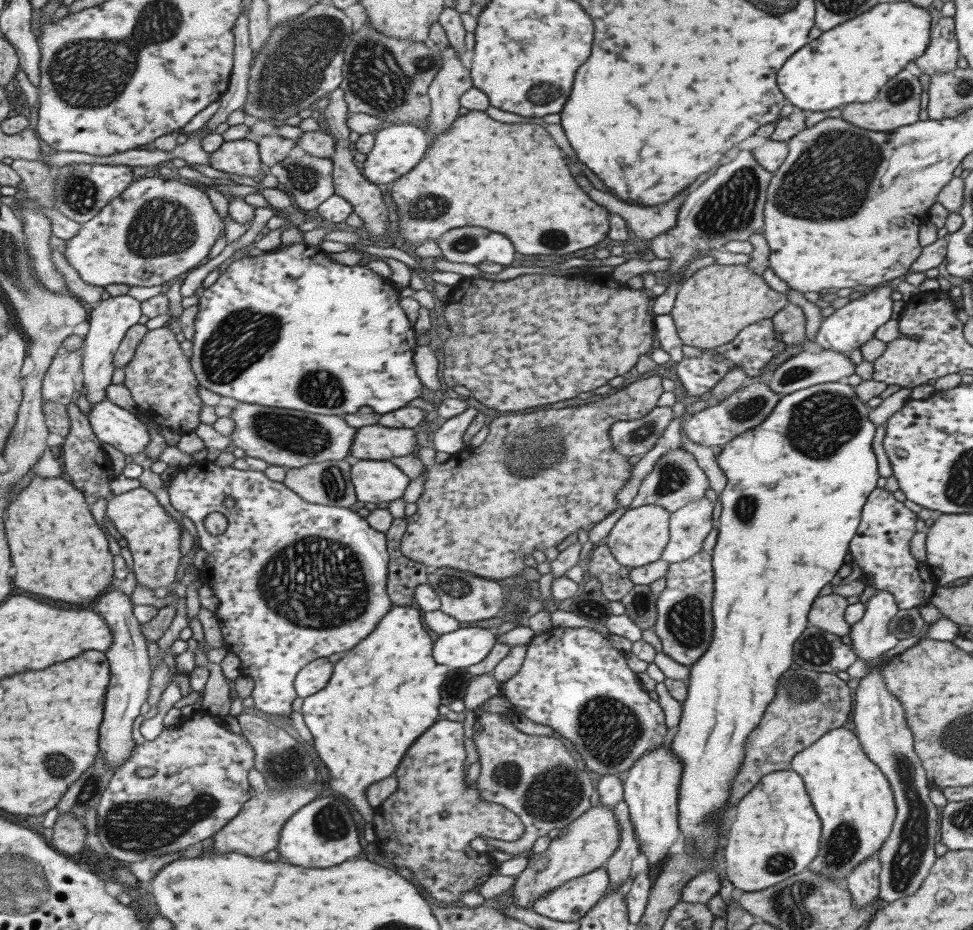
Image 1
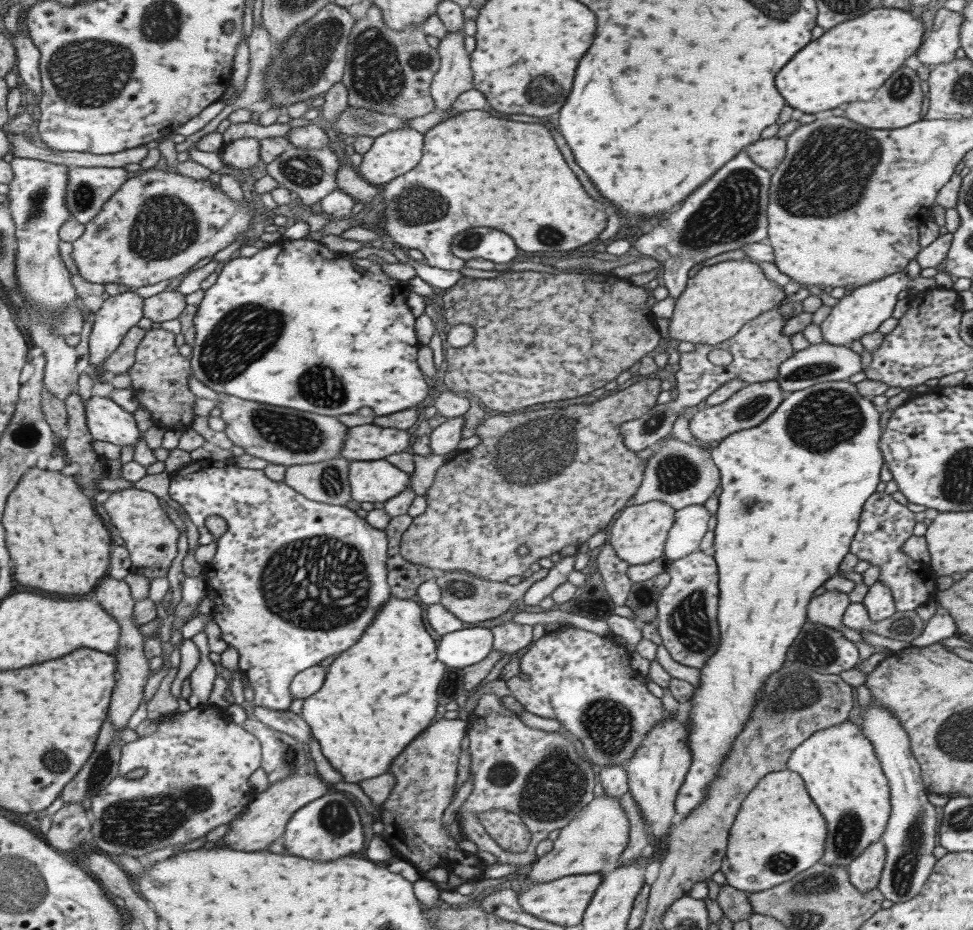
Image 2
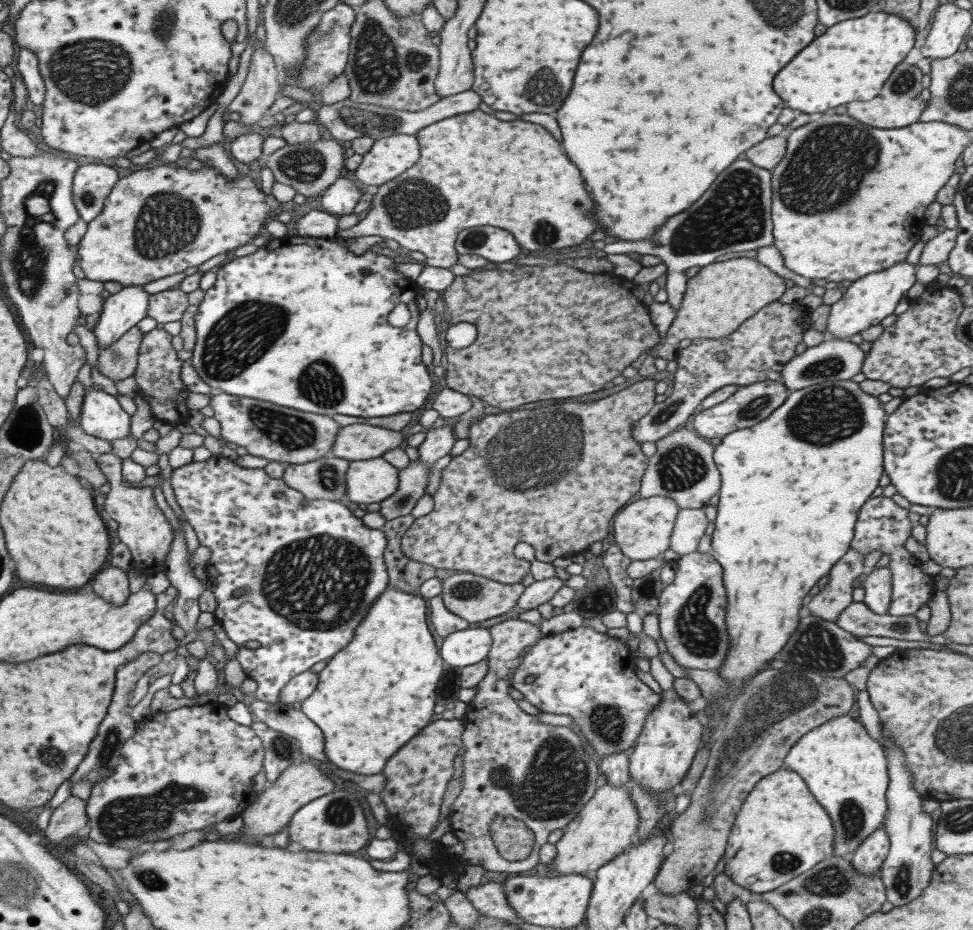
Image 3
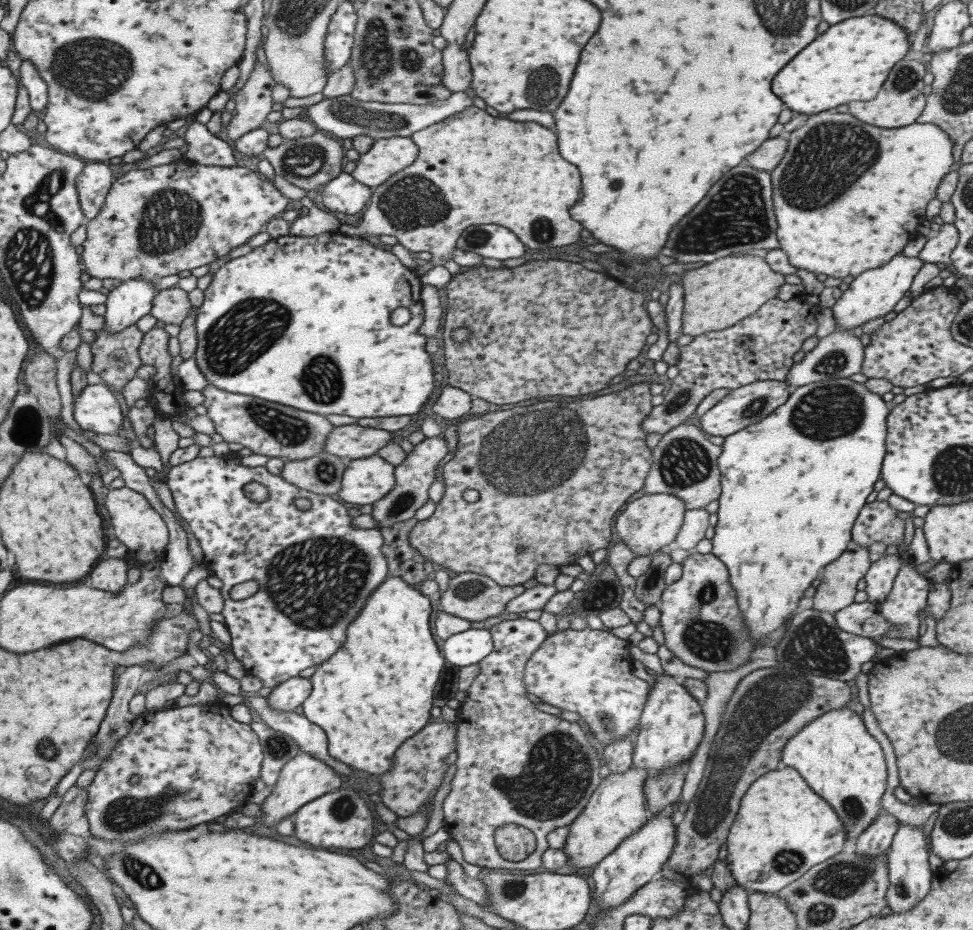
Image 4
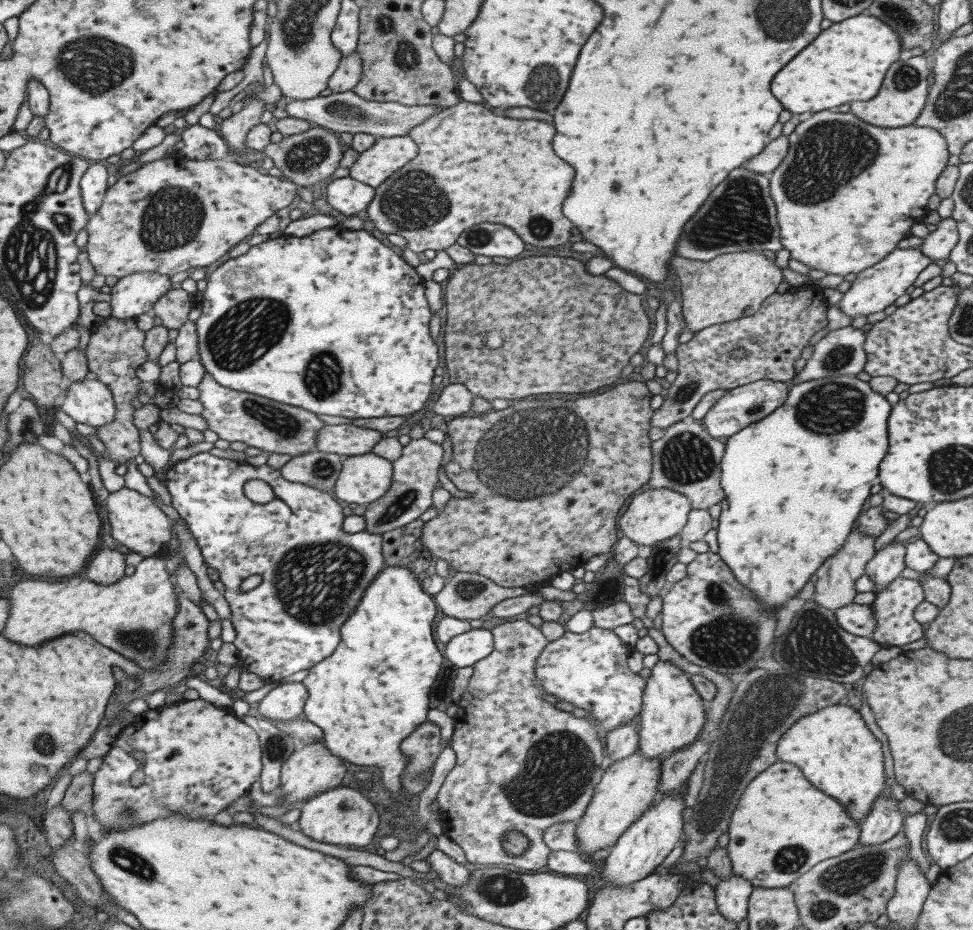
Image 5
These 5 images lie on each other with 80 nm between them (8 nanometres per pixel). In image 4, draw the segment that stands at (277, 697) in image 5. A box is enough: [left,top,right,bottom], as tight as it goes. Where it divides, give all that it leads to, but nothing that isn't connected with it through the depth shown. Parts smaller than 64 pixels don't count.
[267,678,311,711]

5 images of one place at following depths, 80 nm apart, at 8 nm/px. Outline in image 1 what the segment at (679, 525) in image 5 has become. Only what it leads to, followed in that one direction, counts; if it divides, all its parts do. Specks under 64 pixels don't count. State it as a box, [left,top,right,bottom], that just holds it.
[603,505,669,569]

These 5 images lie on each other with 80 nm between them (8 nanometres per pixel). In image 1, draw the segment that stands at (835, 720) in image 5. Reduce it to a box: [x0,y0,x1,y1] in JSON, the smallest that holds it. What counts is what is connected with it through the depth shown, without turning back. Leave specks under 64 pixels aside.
[789,727,896,883]

